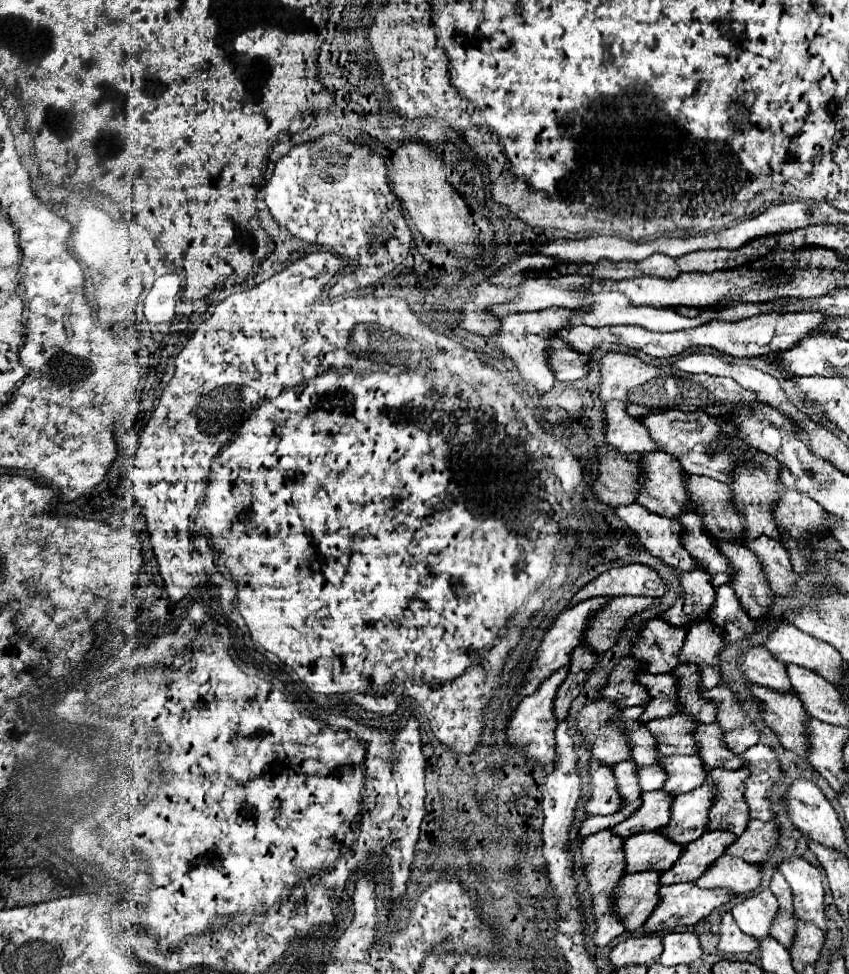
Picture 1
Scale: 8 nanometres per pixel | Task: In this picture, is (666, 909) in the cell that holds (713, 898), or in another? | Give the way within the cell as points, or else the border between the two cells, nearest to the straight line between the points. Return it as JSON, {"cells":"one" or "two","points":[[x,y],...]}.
{"cells":"one","points":[[668,907]]}

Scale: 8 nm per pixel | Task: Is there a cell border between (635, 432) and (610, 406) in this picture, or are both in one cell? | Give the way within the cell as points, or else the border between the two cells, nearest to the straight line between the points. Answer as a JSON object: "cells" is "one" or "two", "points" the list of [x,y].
{"cells":"one","points":[[619,427]]}

